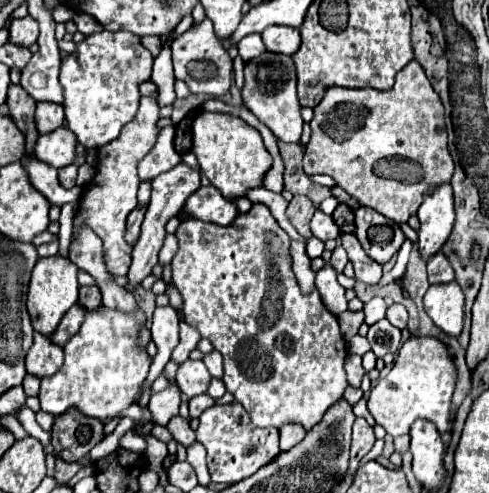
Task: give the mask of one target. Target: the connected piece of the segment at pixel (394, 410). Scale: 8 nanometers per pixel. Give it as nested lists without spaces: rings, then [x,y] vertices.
[[[410,337],[392,367],[392,371],[370,391],[368,411],[378,425],[392,437],[410,431],[414,419],[430,419],[440,433],[450,427],[450,399],[456,385],[456,363],[448,347],[436,337]]]

